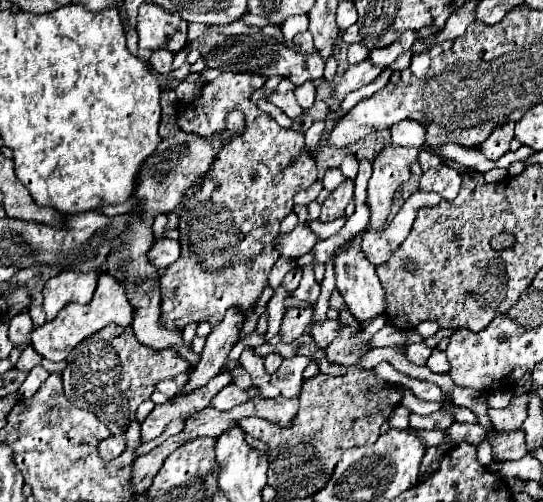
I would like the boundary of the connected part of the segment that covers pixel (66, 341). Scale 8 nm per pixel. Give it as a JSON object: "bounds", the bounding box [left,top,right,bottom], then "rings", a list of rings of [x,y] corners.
{"bounds":[32,274,134,362],"rings":[[[100,274],[98,288],[96,288],[92,302],[88,302],[84,306],[82,304],[68,304],[66,308],[62,308],[62,312],[58,312],[58,316],[52,322],[46,322],[44,326],[38,326],[32,332],[32,346],[42,358],[60,362],[60,360],[66,360],[66,356],[74,350],[76,344],[80,344],[84,338],[92,336],[94,332],[102,330],[110,322],[114,322],[118,326],[130,326],[132,316],[134,316],[134,310],[126,298],[124,286],[118,284],[110,274]]]}

